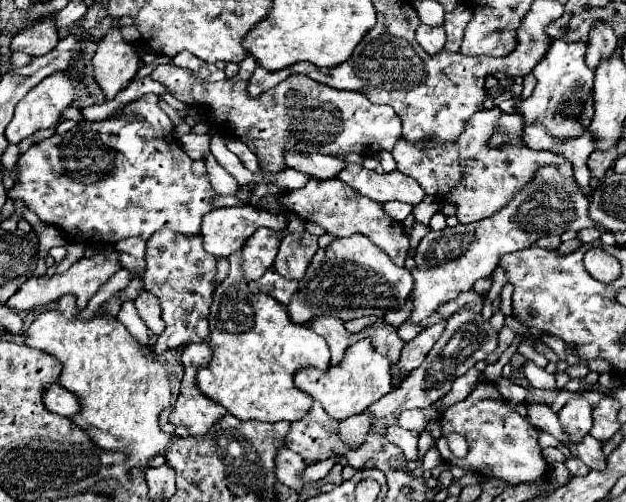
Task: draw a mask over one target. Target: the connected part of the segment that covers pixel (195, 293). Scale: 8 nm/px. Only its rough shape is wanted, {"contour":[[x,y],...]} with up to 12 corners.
{"contour":[[167,228],[146,244],[162,354],[208,338],[217,260]]}

